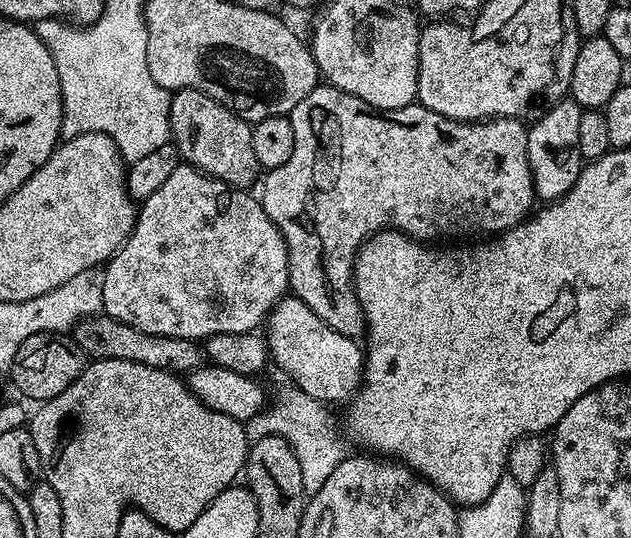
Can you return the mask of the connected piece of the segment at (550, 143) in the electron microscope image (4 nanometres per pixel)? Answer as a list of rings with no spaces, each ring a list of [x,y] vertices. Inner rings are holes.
[[[568,96],[554,102],[548,110],[543,111],[530,123],[527,131],[529,166],[535,185],[535,197],[540,203],[555,202],[565,196],[565,192],[569,192],[573,184],[577,184],[577,176],[585,165],[577,140],[583,111],[583,107]]]

